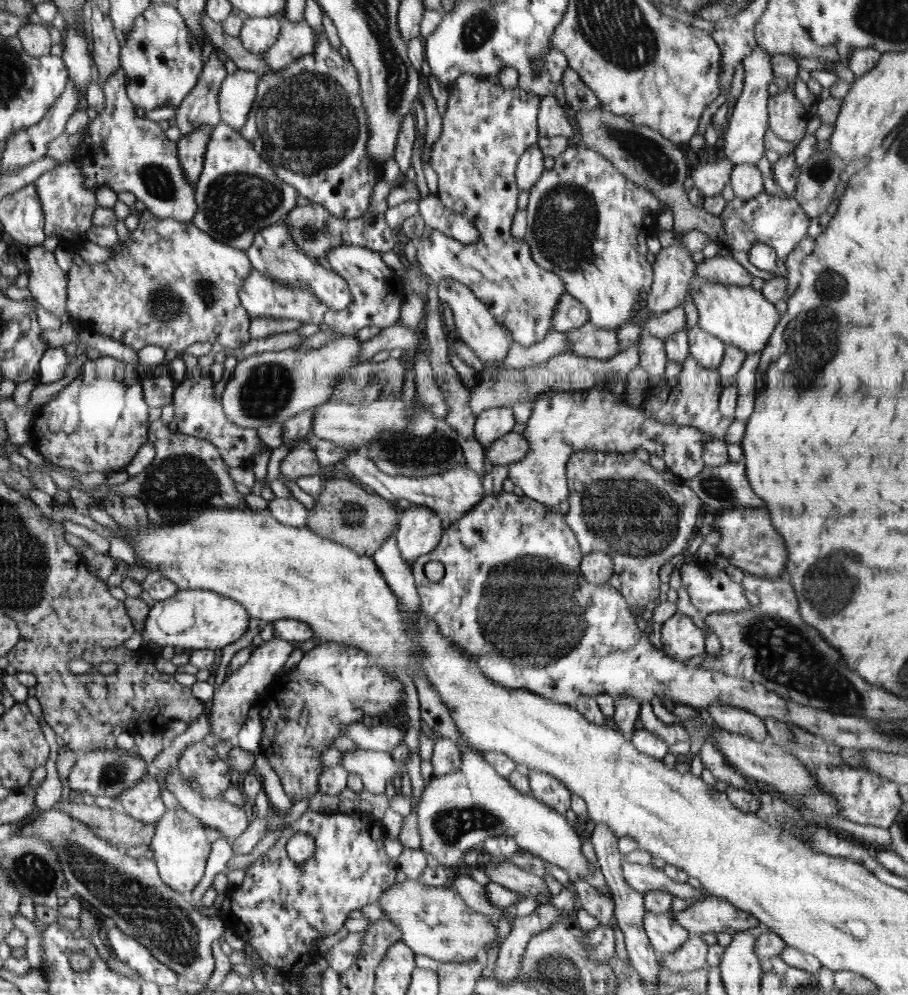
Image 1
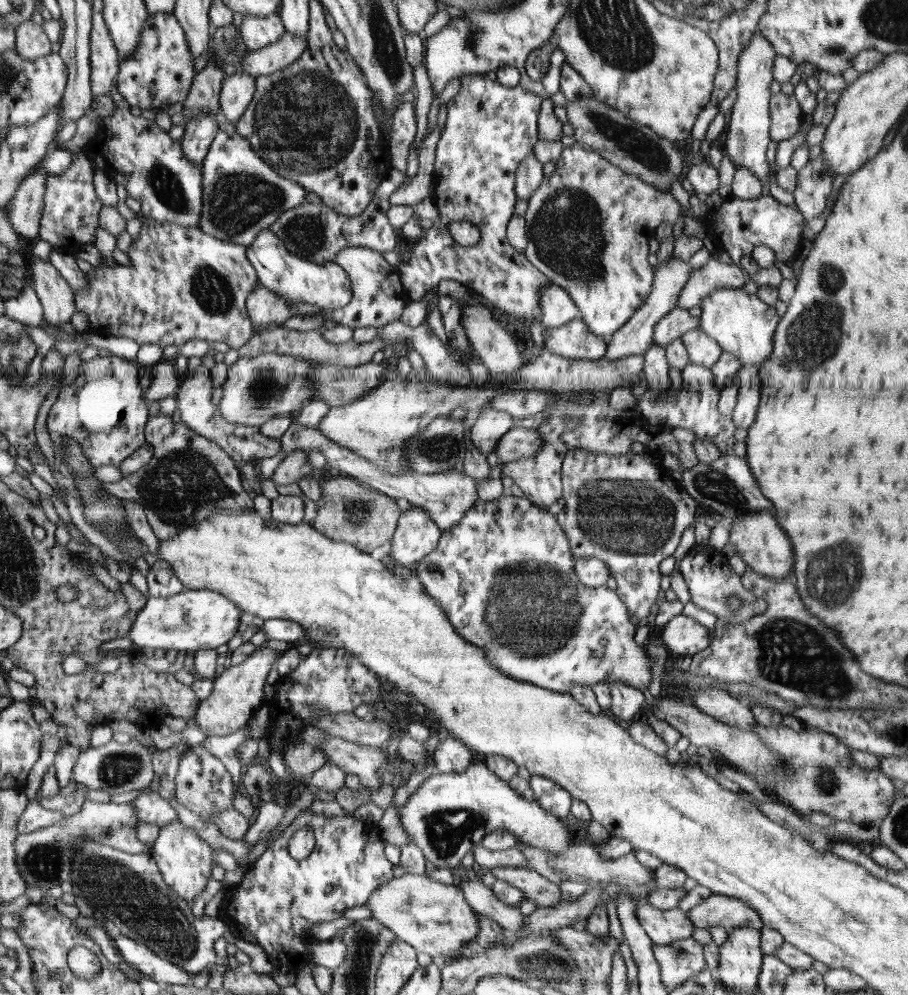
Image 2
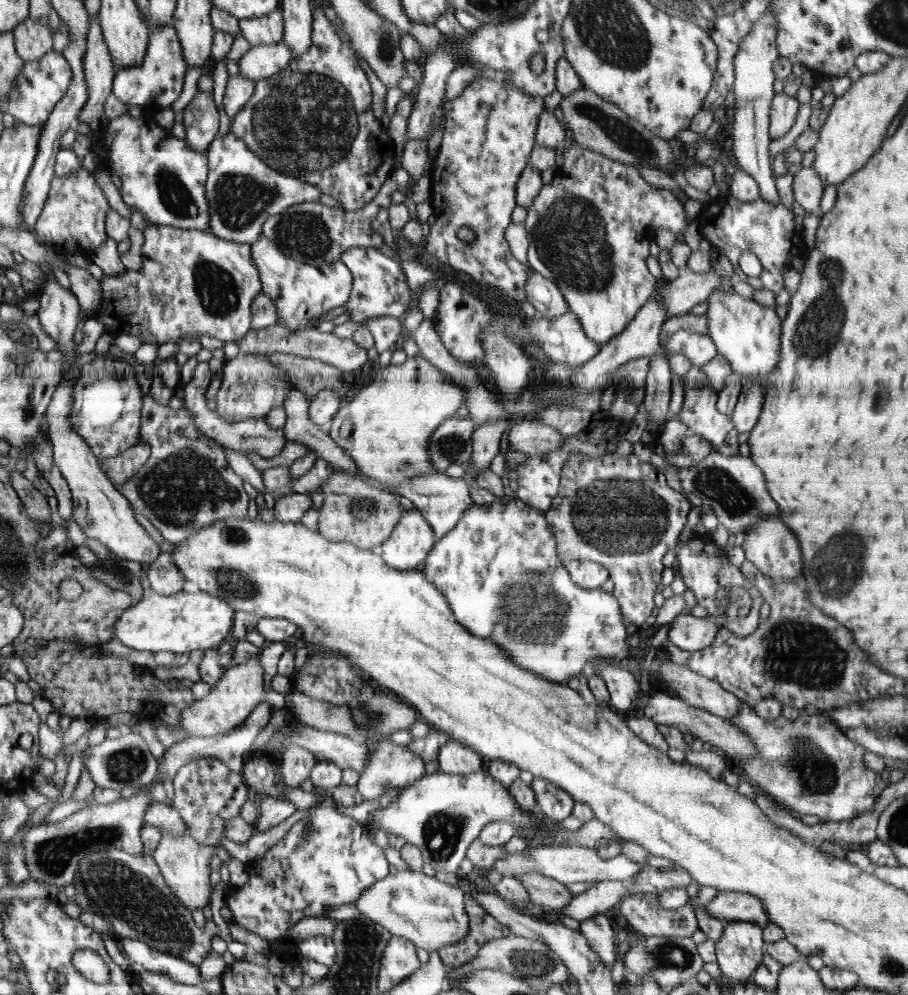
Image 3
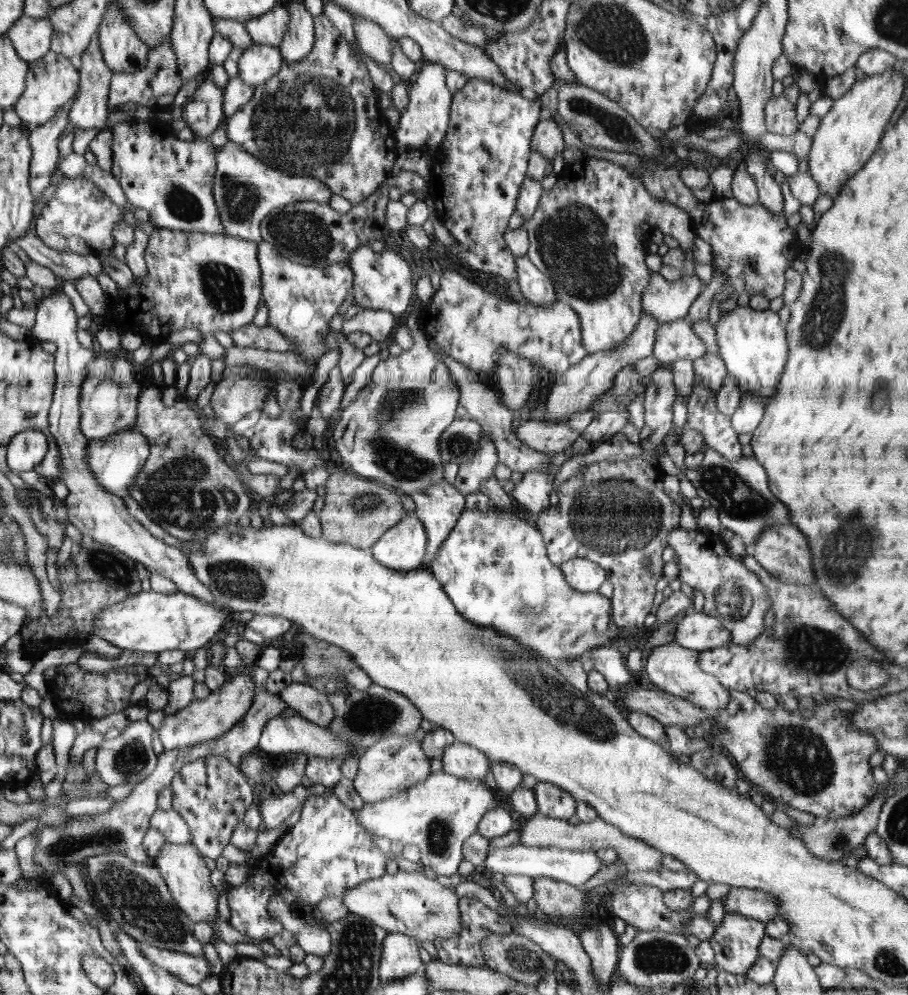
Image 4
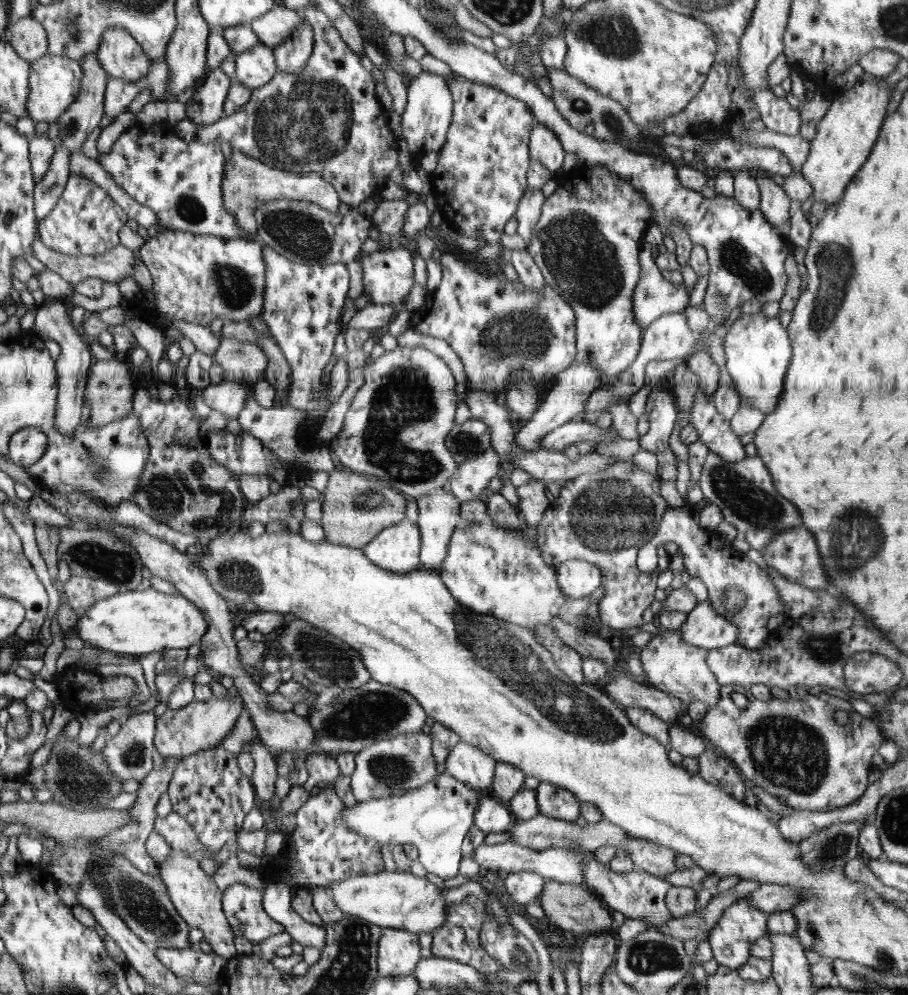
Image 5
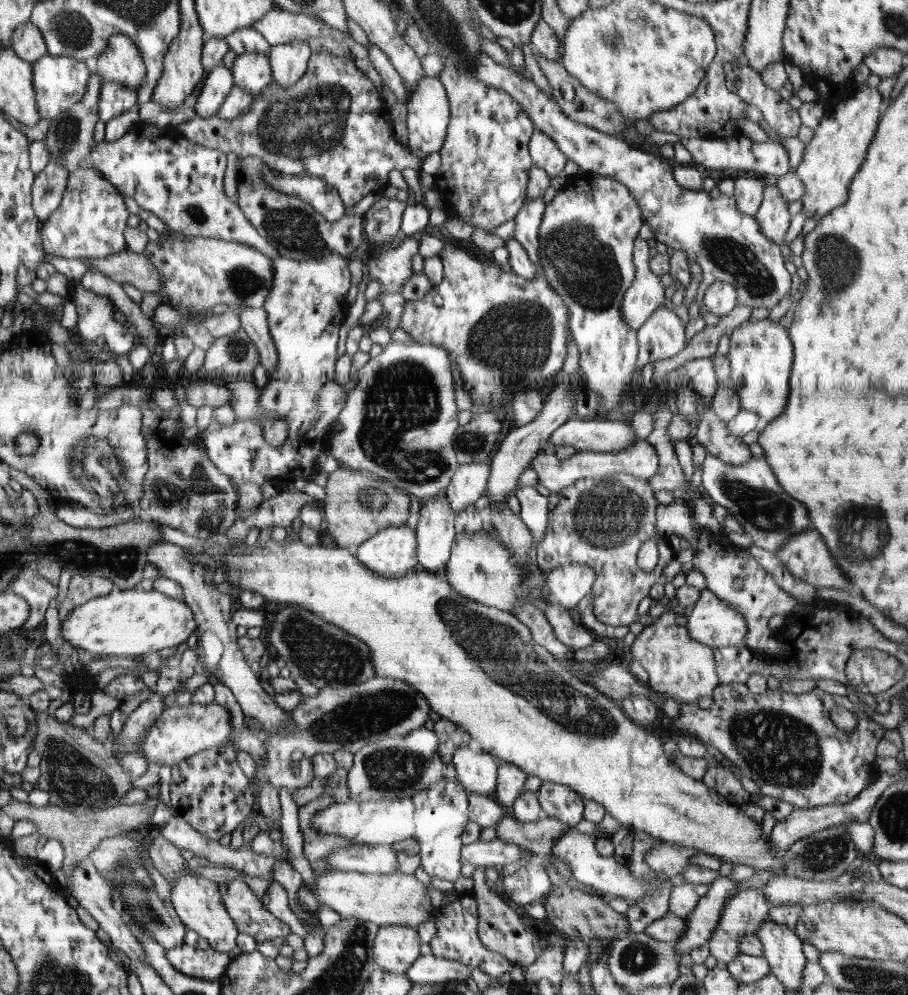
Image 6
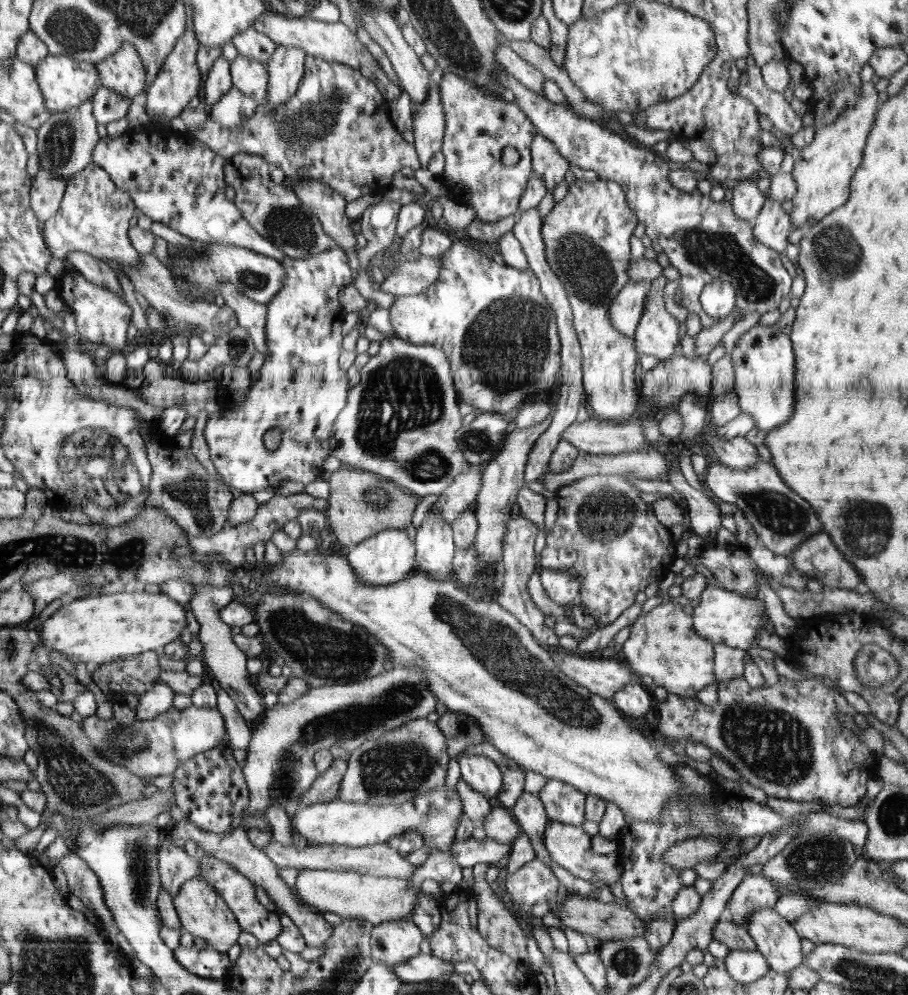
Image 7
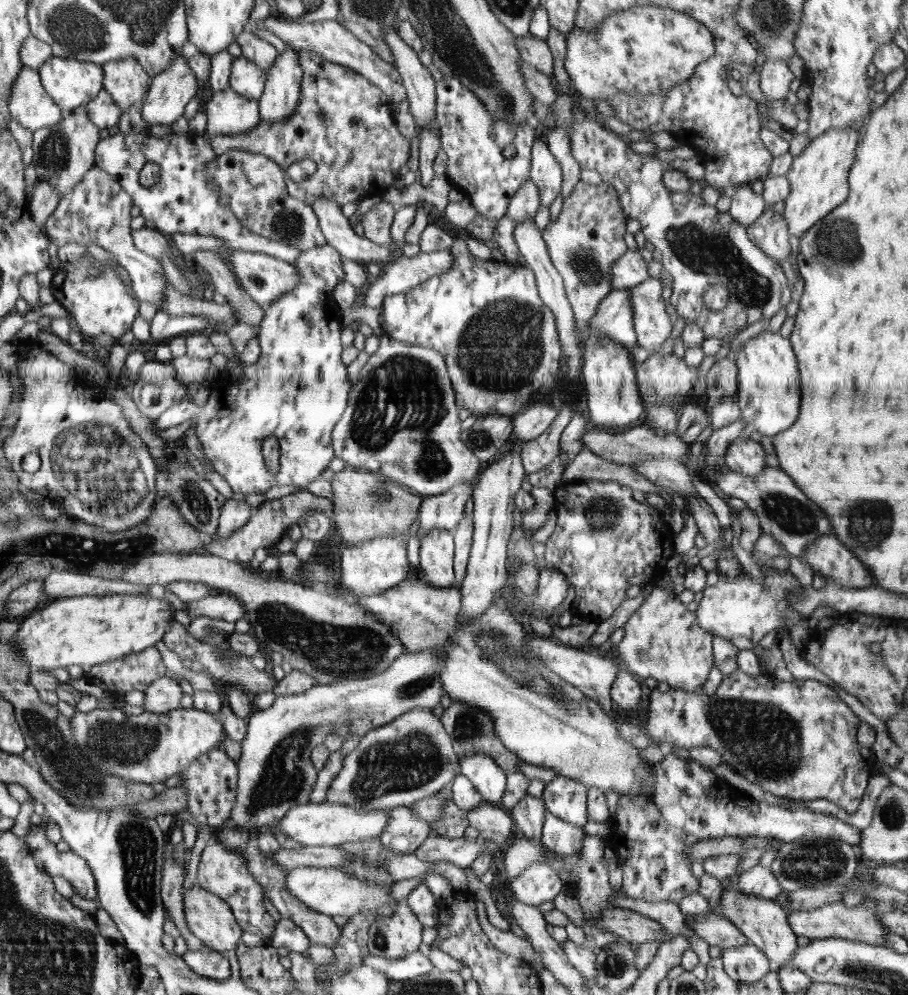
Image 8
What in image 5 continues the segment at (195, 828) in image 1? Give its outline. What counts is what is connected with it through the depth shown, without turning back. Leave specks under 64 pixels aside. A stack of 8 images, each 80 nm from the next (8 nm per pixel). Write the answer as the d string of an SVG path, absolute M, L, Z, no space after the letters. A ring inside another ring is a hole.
M171 850L171 854L162 862L159 867L161 880L164 881L169 891L170 900L177 907L177 911L190 925L194 928L200 928L204 933L204 939L212 950L230 960L236 954L234 942L232 942L232 927L229 920L226 920L224 912L222 912L222 894L216 888L217 883L212 882L208 878L206 872L200 870L198 862L195 859L188 858L188 853Z

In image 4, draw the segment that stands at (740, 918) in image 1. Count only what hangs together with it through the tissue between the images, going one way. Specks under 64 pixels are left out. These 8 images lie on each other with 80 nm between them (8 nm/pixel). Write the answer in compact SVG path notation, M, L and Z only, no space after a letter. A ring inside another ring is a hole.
M732 887L724 898L726 913L737 912L764 924L779 914L775 896L763 890Z

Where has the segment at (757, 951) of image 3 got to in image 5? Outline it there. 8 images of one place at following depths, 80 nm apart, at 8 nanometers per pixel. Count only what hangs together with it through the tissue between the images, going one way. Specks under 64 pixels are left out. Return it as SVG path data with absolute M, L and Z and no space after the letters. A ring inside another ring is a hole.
M744 897L726 907L722 916L711 928L706 940L710 943L716 962L736 971L750 958L751 944L764 937L767 931L767 914L758 907L753 907Z

